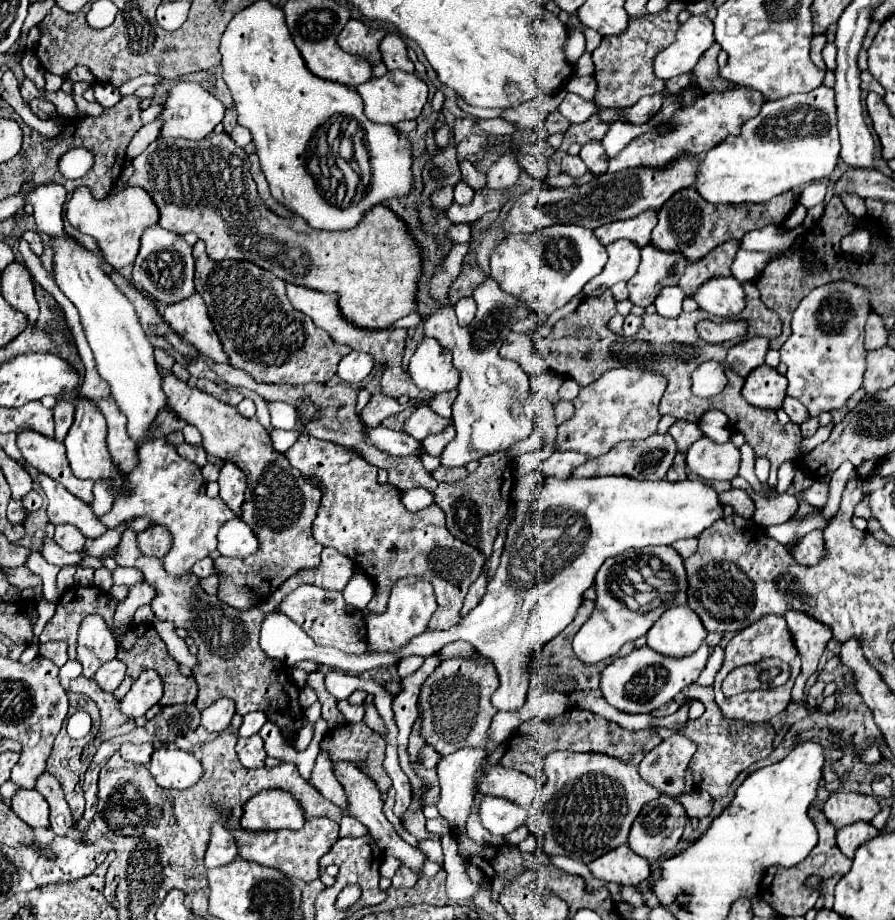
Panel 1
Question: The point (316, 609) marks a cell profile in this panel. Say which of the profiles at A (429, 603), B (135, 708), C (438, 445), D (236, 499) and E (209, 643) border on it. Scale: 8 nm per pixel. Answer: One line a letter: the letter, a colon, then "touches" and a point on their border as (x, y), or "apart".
A: touches (365, 636)
B: apart
C: apart
D: apart
E: touches (313, 586)

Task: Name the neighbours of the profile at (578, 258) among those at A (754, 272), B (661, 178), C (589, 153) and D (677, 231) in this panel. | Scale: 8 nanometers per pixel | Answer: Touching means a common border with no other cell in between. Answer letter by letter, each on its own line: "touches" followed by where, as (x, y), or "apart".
A: apart
B: touches (548, 227)
C: apart
D: apart

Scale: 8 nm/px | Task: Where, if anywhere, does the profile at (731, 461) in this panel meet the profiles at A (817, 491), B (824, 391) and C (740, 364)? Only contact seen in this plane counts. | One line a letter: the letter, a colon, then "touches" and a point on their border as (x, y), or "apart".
A: apart
B: apart
C: apart

